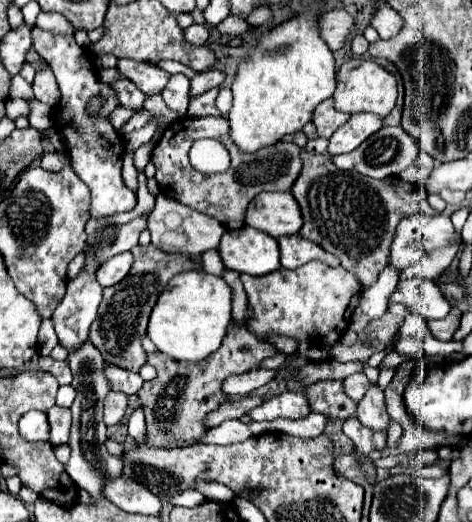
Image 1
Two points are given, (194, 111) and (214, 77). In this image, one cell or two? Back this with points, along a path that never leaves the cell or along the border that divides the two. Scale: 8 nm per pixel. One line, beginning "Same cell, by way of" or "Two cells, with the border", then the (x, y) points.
Two cells, with the border (190, 100), (194, 100), (195, 97), (199, 97), (199, 95), (203, 95), (203, 93), (206, 93), (211, 89), (220, 88)

